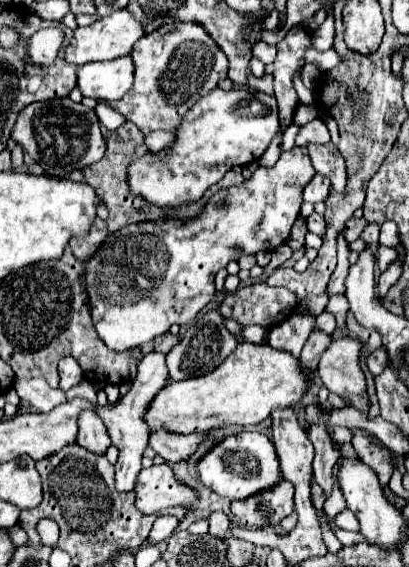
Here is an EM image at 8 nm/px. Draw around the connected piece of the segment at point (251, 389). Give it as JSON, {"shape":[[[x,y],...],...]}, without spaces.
{"shape":[[[238,344],[236,350],[226,358],[216,370],[210,374],[198,376],[198,378],[188,378],[182,382],[172,382],[166,384],[154,400],[148,404],[148,410],[144,414],[144,420],[148,424],[148,432],[172,432],[172,434],[192,434],[192,432],[208,432],[212,428],[222,428],[228,424],[236,426],[252,426],[262,420],[272,410],[280,408],[290,408],[300,402],[300,398],[306,394],[310,388],[312,380],[306,376],[300,368],[300,362],[296,358],[290,358],[290,354],[282,350],[274,350],[272,346],[262,346],[262,344]]]}

